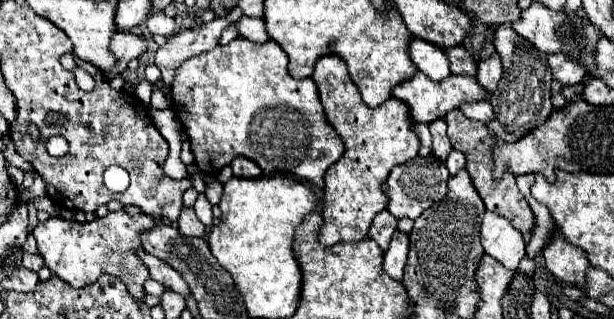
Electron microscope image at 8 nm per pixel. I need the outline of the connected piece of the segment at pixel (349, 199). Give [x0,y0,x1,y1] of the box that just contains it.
[312,55,420,247]

